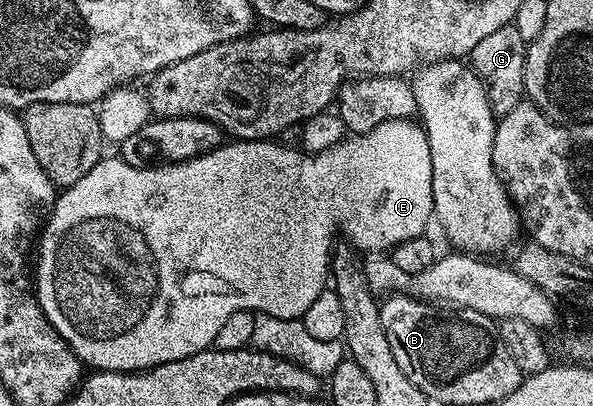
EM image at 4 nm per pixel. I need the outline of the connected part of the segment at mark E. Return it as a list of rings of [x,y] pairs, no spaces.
[[[413,119],[380,122],[380,126],[376,126],[372,130],[347,135],[340,143],[332,145],[331,148],[325,148],[323,152],[315,152],[313,154],[305,150],[299,150],[297,147],[295,147],[296,149],[281,148],[280,145],[274,143],[278,142],[275,142],[270,138],[264,140],[235,139],[233,142],[223,142],[218,148],[212,149],[211,152],[202,153],[199,156],[192,157],[191,160],[162,162],[160,163],[162,165],[160,165],[159,168],[148,168],[152,166],[140,166],[144,168],[137,168],[136,165],[129,164],[126,160],[110,160],[110,158],[104,158],[96,166],[92,166],[92,170],[88,170],[88,174],[84,174],[84,178],[80,178],[80,182],[76,182],[71,188],[65,189],[65,191],[55,199],[54,208],[46,218],[46,223],[40,233],[40,239],[37,241],[36,248],[44,248],[44,243],[46,243],[48,252],[52,252],[52,250],[56,248],[56,244],[60,242],[60,238],[62,238],[64,242],[70,242],[70,240],[74,238],[74,242],[80,244],[78,278],[62,276],[64,280],[70,282],[70,288],[72,288],[72,296],[74,296],[74,300],[72,300],[70,304],[66,304],[64,300],[60,300],[60,310],[58,310],[58,312],[60,312],[60,314],[80,314],[80,316],[76,316],[76,318],[80,318],[80,322],[72,322],[72,324],[80,324],[80,332],[84,332],[84,336],[82,336],[82,334],[78,334],[78,336],[70,336],[70,340],[68,341],[68,338],[64,338],[64,342],[68,342],[70,349],[81,358],[85,365],[88,365],[91,369],[99,372],[141,372],[147,368],[155,368],[161,364],[176,362],[180,358],[188,358],[192,354],[200,354],[201,352],[207,351],[207,349],[215,343],[221,327],[224,326],[225,322],[227,322],[232,314],[246,309],[250,309],[250,311],[255,314],[275,316],[278,320],[297,320],[304,314],[304,310],[308,303],[308,294],[323,291],[323,289],[327,287],[328,273],[332,268],[332,245],[335,243],[334,231],[336,231],[337,228],[347,236],[343,237],[345,237],[345,239],[349,241],[359,253],[386,254],[396,246],[400,246],[400,242],[408,242],[412,238],[423,235],[423,233],[427,231],[426,227],[428,227],[429,224],[432,224],[432,217],[434,214],[434,199],[432,198],[432,158],[430,157],[430,151],[428,150],[426,129],[422,127],[421,123],[415,122]]]

